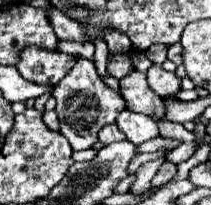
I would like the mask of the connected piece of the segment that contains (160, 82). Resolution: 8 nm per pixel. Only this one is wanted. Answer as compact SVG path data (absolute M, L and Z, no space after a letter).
M152 65L148 69L148 85L152 91L156 91L160 97L168 97L168 95L176 95L182 85L180 85L180 77L176 73L168 73L164 71L160 65Z

